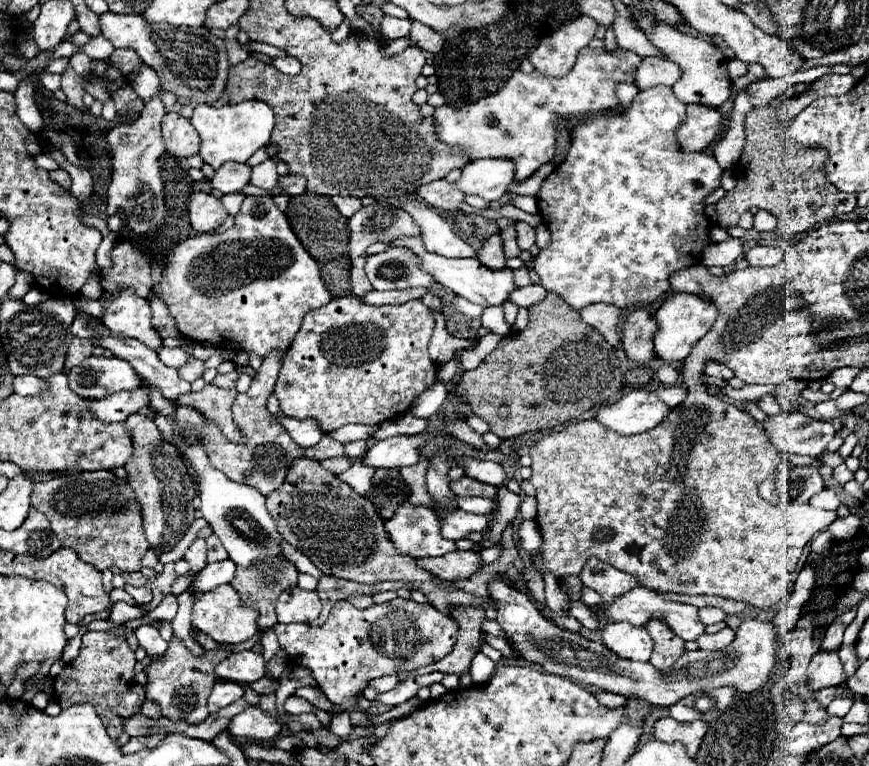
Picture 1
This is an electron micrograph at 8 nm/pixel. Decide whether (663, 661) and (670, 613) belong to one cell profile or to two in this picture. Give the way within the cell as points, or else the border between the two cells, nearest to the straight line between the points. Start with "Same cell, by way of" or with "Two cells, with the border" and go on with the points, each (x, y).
Two cells, with the border (645, 626), (653, 619), (661, 620), (669, 626), (670, 630), (675, 632), (677, 637), (686, 641)

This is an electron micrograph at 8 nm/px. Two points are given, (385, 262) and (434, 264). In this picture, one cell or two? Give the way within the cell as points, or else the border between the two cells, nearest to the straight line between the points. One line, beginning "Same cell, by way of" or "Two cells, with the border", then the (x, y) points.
Two cells, with the border (368, 255), (385, 252), (388, 248), (402, 248), (402, 250), (412, 251), (412, 254), (418, 259), (420, 268), (425, 273), (432, 275), (438, 284)

